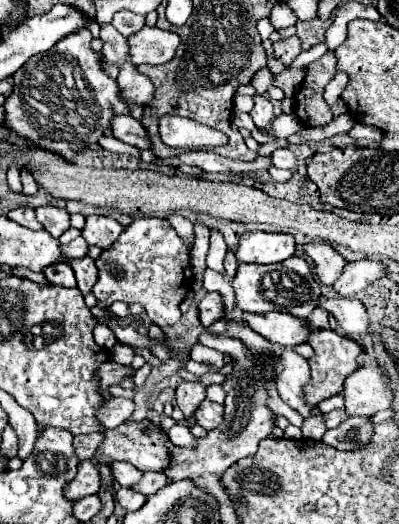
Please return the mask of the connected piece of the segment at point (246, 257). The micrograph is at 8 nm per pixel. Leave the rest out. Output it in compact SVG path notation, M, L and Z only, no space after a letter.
M250 232L242 236L236 258L240 264L274 264L294 256L296 244L292 234Z

